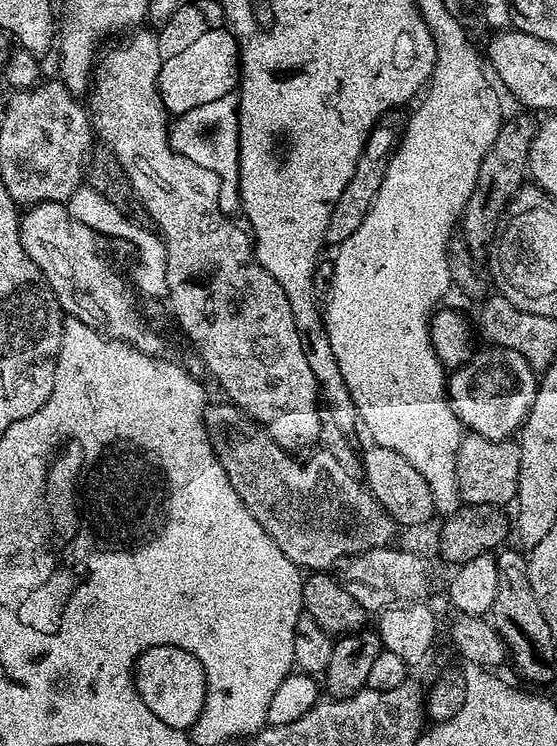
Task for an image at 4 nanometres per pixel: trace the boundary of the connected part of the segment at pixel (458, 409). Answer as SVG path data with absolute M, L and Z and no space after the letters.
M488 346L485 349L485 352L477 351L469 363L451 369L446 380L446 395L452 404L454 414L465 429L481 435L482 438L507 440L519 433L520 425L528 417L528 411L536 397L538 372L530 366L530 362L526 362L526 358L522 358L522 354L518 354L518 350L495 346Z

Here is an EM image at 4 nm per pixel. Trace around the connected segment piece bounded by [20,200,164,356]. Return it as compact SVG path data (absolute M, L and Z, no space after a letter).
M43 200L40 204L31 205L31 207L29 207L20 217L20 237L22 238L22 246L26 250L26 254L30 254L30 258L38 266L38 270L42 270L42 274L46 278L46 282L52 288L53 294L56 295L56 301L60 304L61 312L67 314L71 317L71 319L81 320L86 326L96 329L97 332L111 339L122 340L125 344L131 344L133 348L137 348L139 352L145 352L147 356L156 356L157 353L159 353L158 350L163 346L164 340L158 333L155 332L155 327L153 327L151 323L145 326L145 328L142 328L142 326L134 326L138 320L141 320L141 318L145 316L145 313L141 311L140 308L136 309L134 306L135 303L133 303L132 300L120 300L120 292L112 292L112 280L108 280L108 272L104 272L105 264L100 264L104 256L102 256L99 260L96 260L96 255L102 252L101 245L96 244L96 240L98 241L97 233L92 232L90 230L90 226L86 226L82 222L78 222L74 216L71 216L67 207L65 207L63 203L54 200Z

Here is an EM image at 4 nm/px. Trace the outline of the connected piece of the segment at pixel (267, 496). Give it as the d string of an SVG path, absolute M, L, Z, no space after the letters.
M209 403L204 409L214 454L245 506L297 568L328 570L359 552L393 543L396 521L357 477L356 481L344 470L334 453L316 452L299 460L235 404L223 403Z

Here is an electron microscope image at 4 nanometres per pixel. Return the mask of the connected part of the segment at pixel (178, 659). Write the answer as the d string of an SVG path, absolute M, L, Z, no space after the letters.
M154 646L147 648L134 665L136 689L146 706L166 722L166 726L181 730L191 729L202 714L206 702L206 674L202 662L194 654L178 646Z

